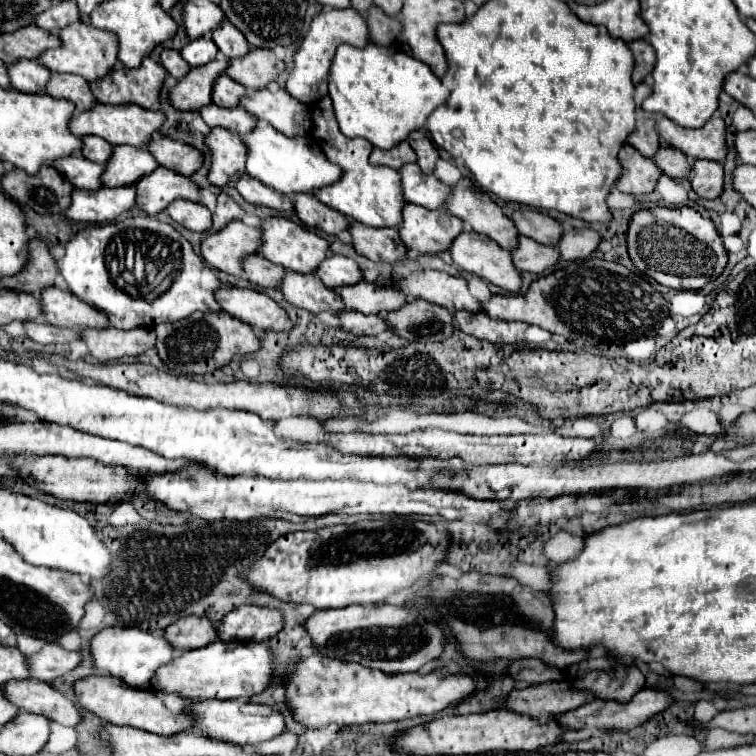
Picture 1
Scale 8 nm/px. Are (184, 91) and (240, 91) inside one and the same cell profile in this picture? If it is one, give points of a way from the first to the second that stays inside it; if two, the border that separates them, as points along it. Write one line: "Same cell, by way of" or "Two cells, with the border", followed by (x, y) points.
Two cells, with the border (213, 103), (212, 93), (214, 83), (217, 81), (218, 75), (226, 74)

